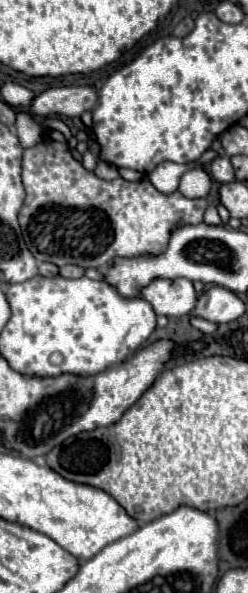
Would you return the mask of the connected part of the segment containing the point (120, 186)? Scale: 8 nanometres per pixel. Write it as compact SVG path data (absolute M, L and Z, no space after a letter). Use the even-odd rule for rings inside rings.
M42 139L38 145L24 151L22 161L22 183L26 189L26 199L20 209L20 227L24 243L38 261L48 261L58 267L62 265L80 265L84 269L106 267L114 257L134 257L142 253L162 253L168 245L170 233L184 223L202 223L204 209L208 207L206 199L186 199L180 191L170 195L158 193L148 179L126 181L122 177L104 181L92 171L84 169L68 149L66 141Z

